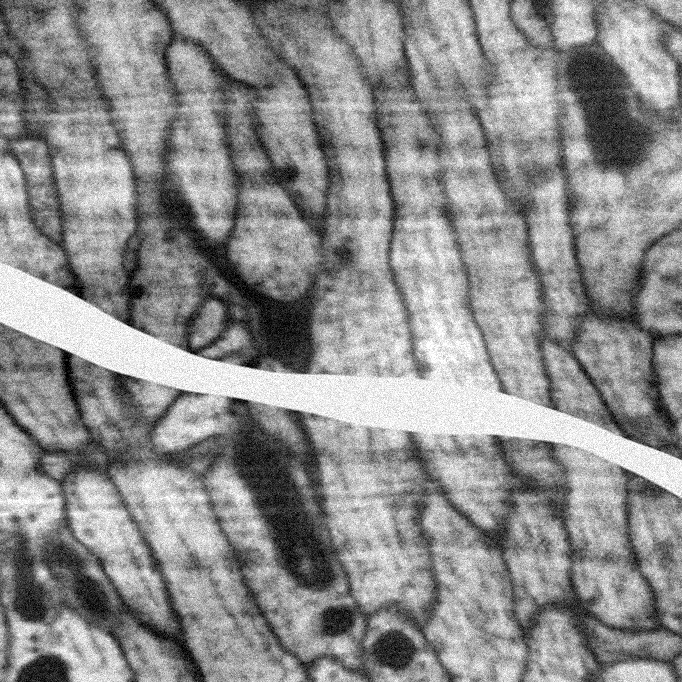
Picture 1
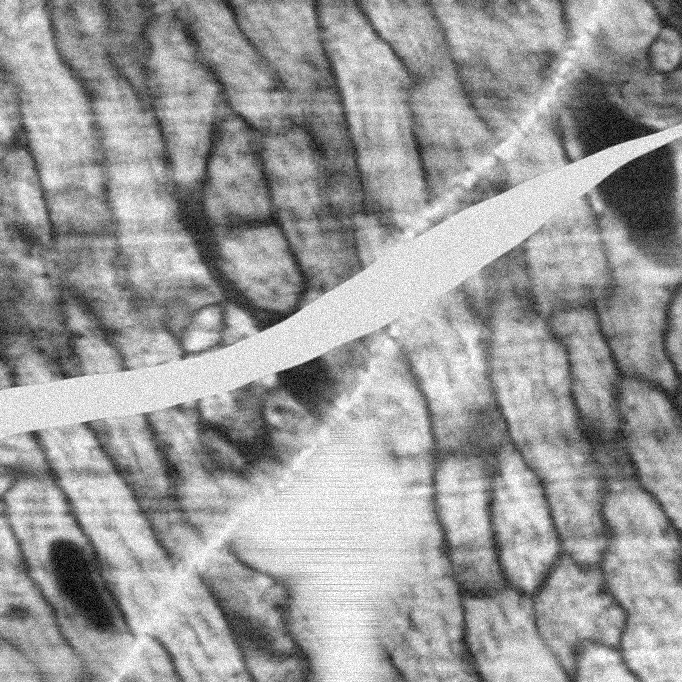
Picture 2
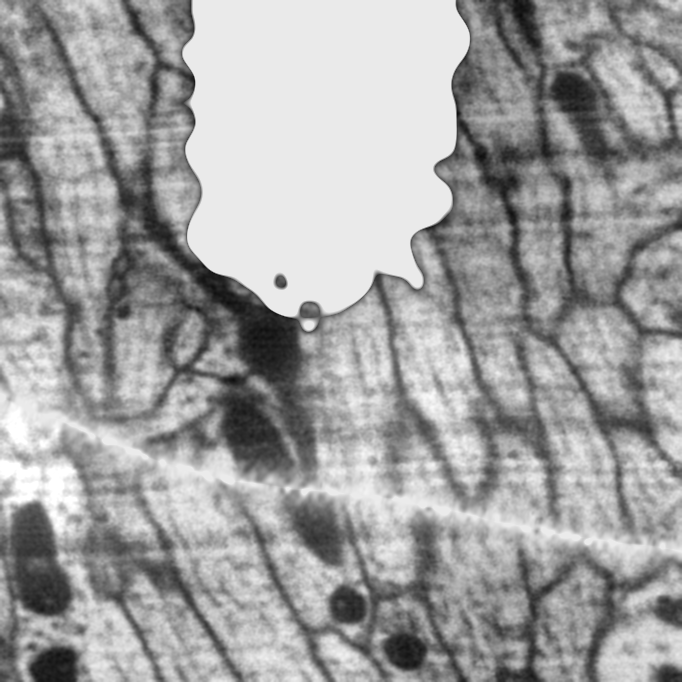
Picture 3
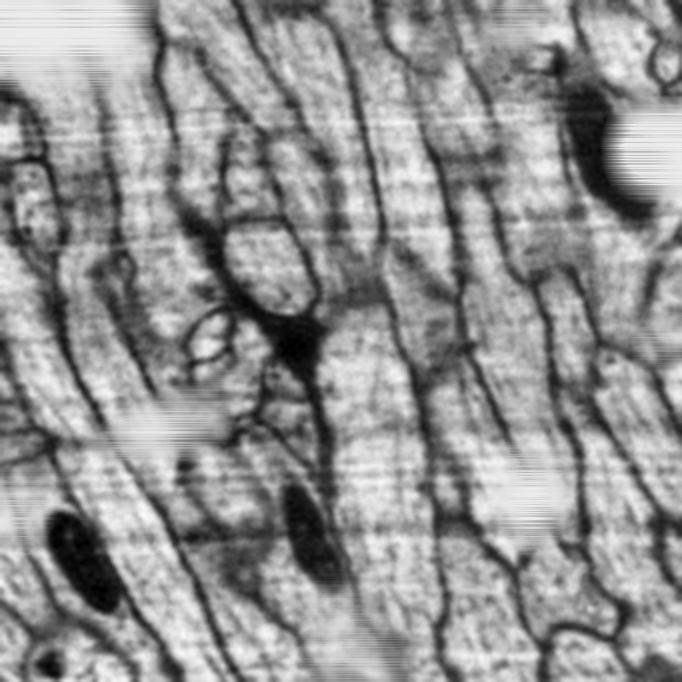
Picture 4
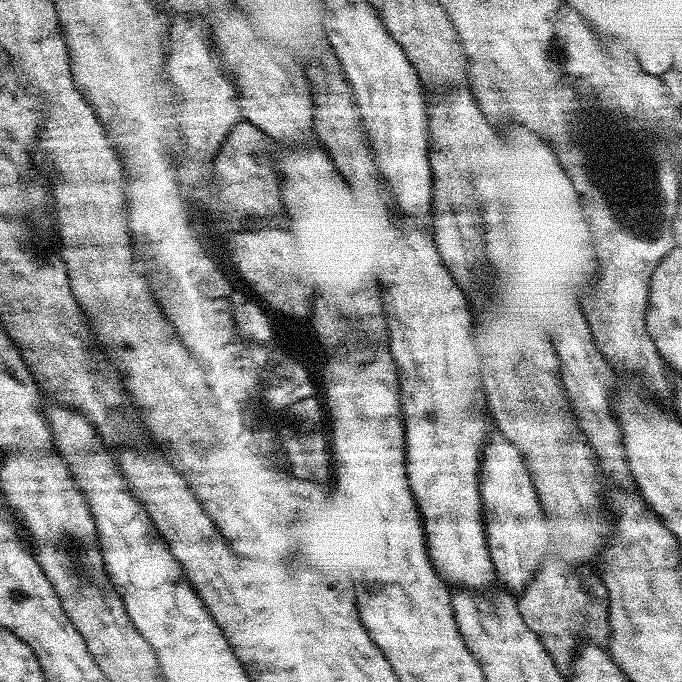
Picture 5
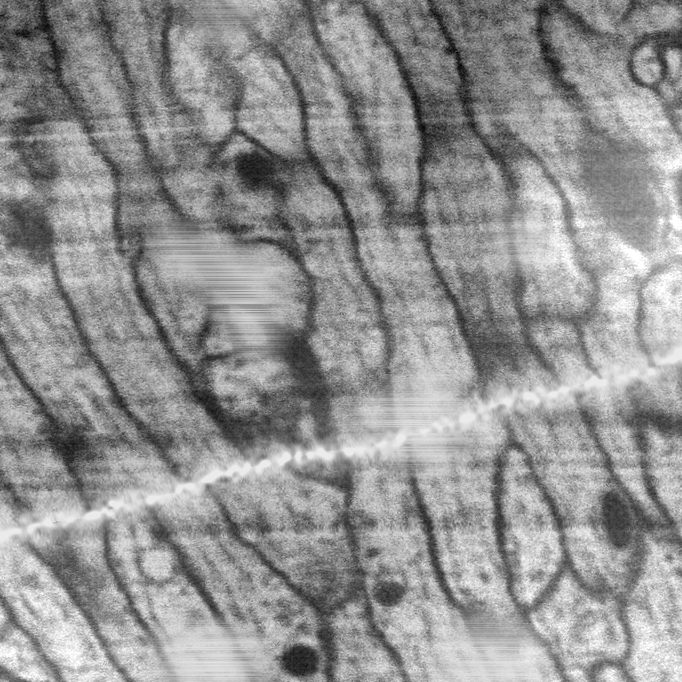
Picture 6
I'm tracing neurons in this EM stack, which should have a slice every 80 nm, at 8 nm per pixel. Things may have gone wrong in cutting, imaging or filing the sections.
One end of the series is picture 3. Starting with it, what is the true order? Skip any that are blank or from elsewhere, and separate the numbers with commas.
3, 1, 4, 2, 5, 6

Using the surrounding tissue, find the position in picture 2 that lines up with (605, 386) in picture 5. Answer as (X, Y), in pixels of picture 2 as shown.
(622, 406)

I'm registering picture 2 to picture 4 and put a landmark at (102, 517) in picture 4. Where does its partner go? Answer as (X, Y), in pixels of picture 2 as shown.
(104, 545)

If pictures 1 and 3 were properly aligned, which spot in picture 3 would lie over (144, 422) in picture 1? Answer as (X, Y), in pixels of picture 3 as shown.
(139, 400)

